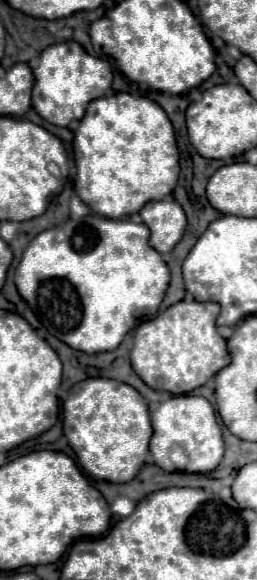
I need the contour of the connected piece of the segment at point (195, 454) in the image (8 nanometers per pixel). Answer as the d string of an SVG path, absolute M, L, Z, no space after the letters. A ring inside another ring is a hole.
M179 395L163 401L153 413L151 413L151 423L153 423L153 439L149 443L151 455L155 463L165 469L165 471L185 471L185 473L211 473L219 461L223 459L223 437L221 437L221 427L215 417L215 409L205 397L195 397L195 395ZM173 447L181 447L187 455L185 467L177 467L171 461L171 451Z

